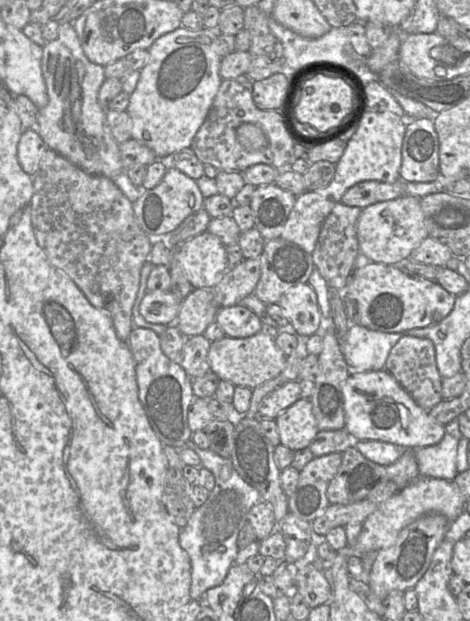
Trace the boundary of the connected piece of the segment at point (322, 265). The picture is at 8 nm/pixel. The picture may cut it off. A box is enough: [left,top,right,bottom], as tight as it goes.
[311,202,369,291]

